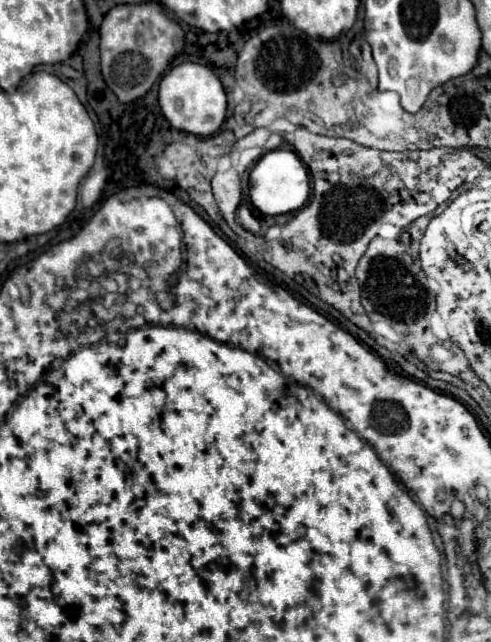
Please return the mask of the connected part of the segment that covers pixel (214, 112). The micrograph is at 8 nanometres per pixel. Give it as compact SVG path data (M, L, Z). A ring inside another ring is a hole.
M181 63L163 75L159 83L159 107L175 129L197 137L211 137L225 121L227 99L219 77L209 67L199 63Z

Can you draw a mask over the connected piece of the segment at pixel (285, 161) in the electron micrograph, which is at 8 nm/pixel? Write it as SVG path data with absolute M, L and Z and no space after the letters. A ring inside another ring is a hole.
M287 149L265 153L249 175L249 197L263 215L281 215L301 209L309 199L309 175L305 165L293 151Z

